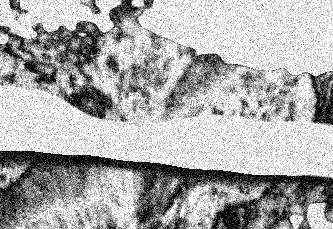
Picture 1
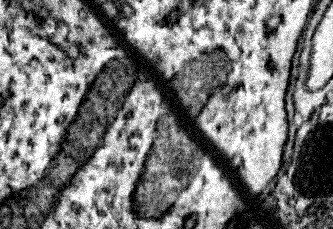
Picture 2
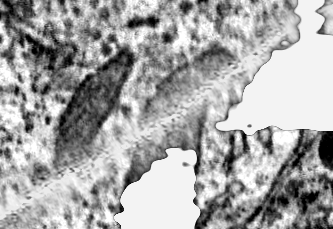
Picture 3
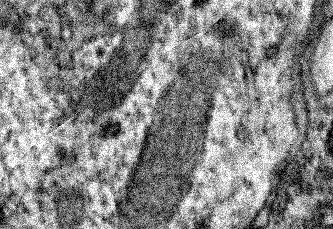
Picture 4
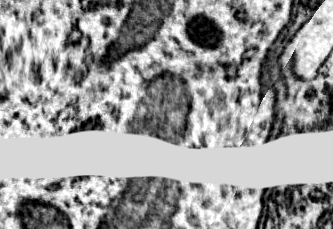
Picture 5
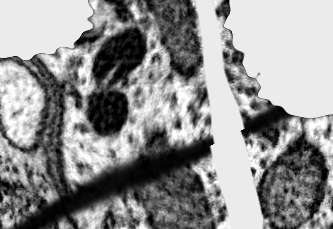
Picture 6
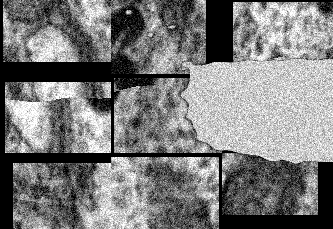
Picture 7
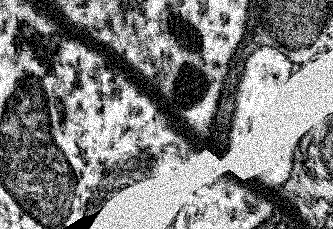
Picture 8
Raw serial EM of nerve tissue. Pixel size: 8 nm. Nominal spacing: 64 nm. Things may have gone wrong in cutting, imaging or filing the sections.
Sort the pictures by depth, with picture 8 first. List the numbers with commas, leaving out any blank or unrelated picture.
8, 7, 6, 5, 4, 3, 2, 1

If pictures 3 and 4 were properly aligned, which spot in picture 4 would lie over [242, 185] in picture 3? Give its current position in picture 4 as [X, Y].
[246, 181]

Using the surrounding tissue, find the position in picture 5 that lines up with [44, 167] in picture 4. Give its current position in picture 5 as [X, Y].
[26, 195]

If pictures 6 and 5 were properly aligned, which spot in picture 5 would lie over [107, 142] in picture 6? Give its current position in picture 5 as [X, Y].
[210, 101]

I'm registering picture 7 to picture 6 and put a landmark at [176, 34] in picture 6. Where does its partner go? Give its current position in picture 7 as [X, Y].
[173, 8]

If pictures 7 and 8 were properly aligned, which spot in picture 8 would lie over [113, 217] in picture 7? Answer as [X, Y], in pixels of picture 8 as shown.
[218, 195]

